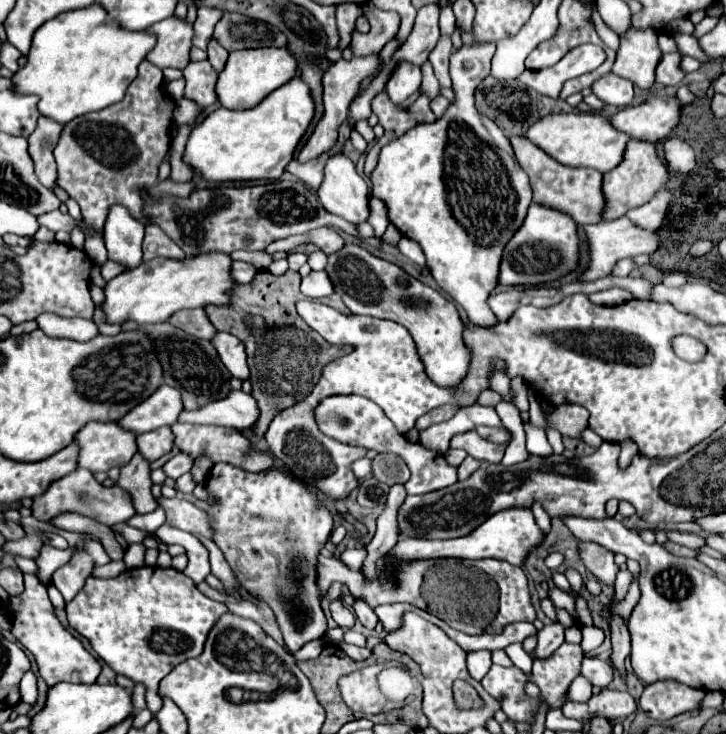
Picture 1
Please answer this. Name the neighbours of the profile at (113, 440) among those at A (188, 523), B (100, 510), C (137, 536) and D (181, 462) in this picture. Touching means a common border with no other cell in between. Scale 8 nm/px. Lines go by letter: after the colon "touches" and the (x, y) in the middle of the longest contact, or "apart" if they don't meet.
A: apart
B: touches (85, 468)
C: apart
D: apart

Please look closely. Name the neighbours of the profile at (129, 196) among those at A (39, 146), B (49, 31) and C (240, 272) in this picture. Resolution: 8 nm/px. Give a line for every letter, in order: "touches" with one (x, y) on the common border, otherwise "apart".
A: touches (54, 156)
B: touches (112, 104)
C: apart

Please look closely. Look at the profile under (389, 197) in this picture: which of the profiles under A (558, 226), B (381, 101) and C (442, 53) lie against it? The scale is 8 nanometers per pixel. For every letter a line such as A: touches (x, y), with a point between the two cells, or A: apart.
A: touches (508, 242)
B: touches (398, 138)
C: touches (448, 70)

